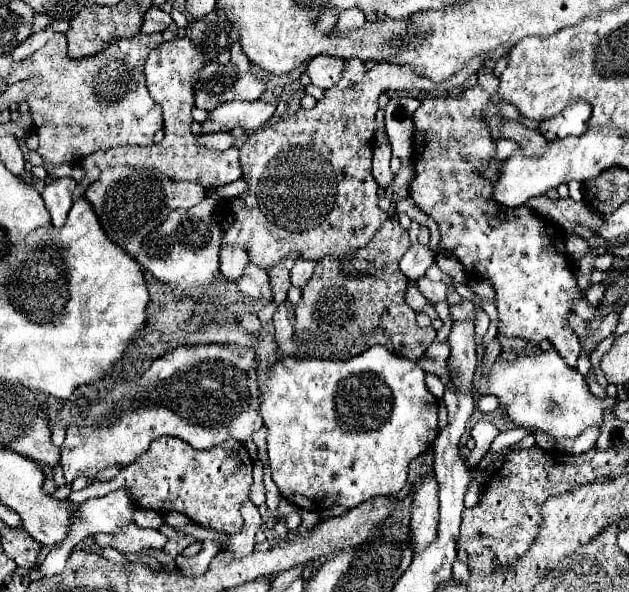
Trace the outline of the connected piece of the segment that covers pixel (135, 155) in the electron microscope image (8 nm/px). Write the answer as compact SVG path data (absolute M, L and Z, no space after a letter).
M175 38L171 42L159 44L151 50L145 62L145 76L147 88L151 98L163 108L165 116L165 138L159 144L149 146L119 146L127 148L127 158L123 164L139 166L139 168L157 168L165 176L173 180L191 180L199 182L203 188L219 188L231 184L241 178L241 164L239 164L239 150L229 148L225 152L203 148L197 142L197 136L191 132L191 112L195 108L195 82L201 72L211 60L195 48L189 38Z

